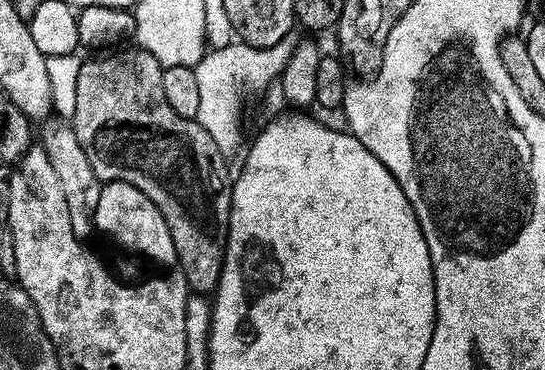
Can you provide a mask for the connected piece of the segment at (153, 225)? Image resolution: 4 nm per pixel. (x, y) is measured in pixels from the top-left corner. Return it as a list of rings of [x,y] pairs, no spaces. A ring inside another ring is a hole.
[[[109,181],[104,184],[101,191],[101,199],[97,202],[97,211],[95,212],[95,228],[101,234],[112,237],[123,249],[128,249],[131,253],[140,253],[143,257],[152,257],[155,261],[160,261],[163,265],[174,266],[179,260],[177,251],[173,247],[173,235],[169,235],[169,223],[165,223],[165,215],[157,211],[153,199],[149,199],[137,187],[133,187],[124,181]]]

